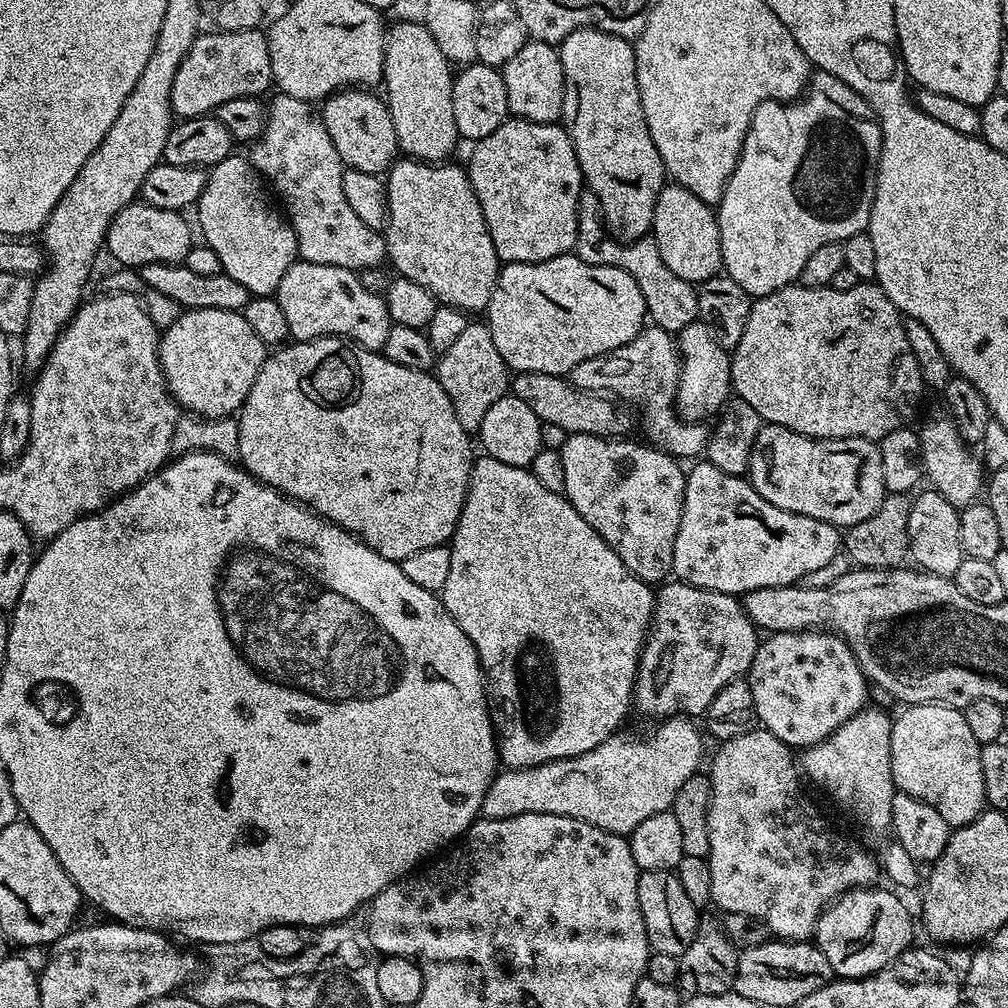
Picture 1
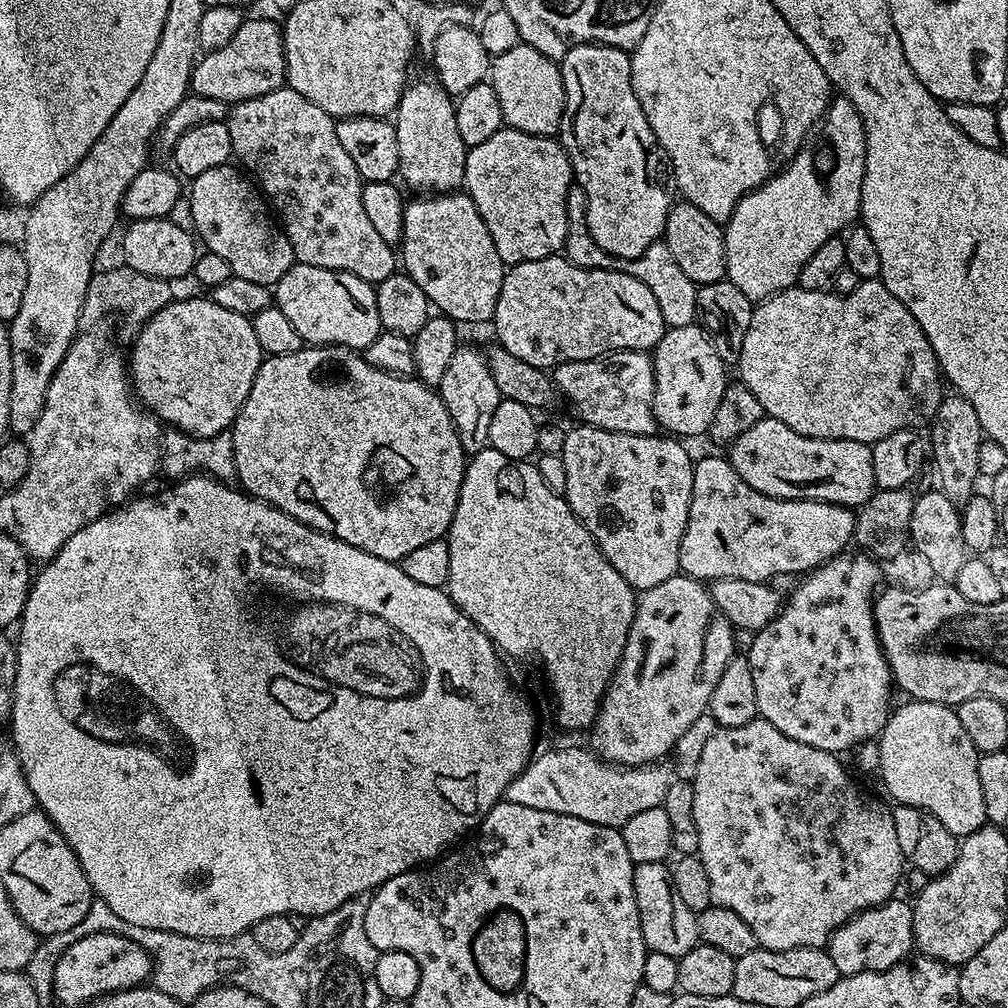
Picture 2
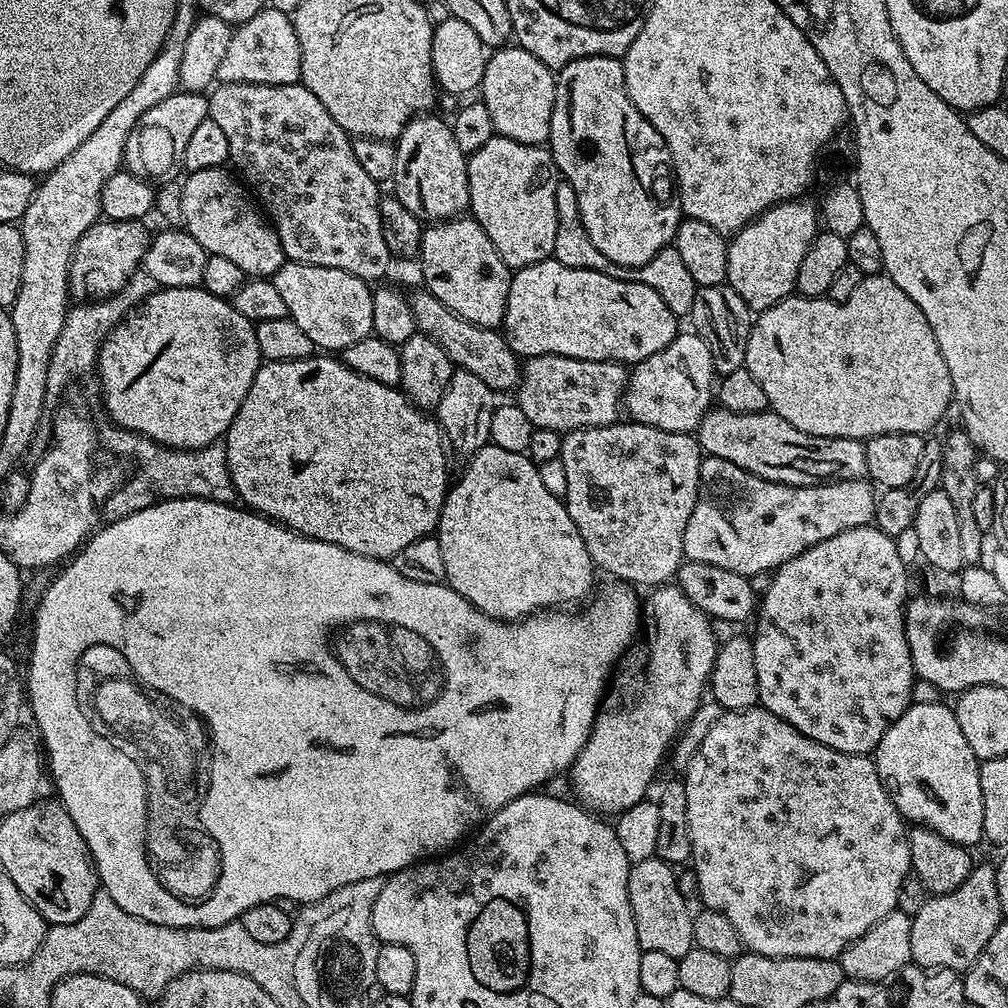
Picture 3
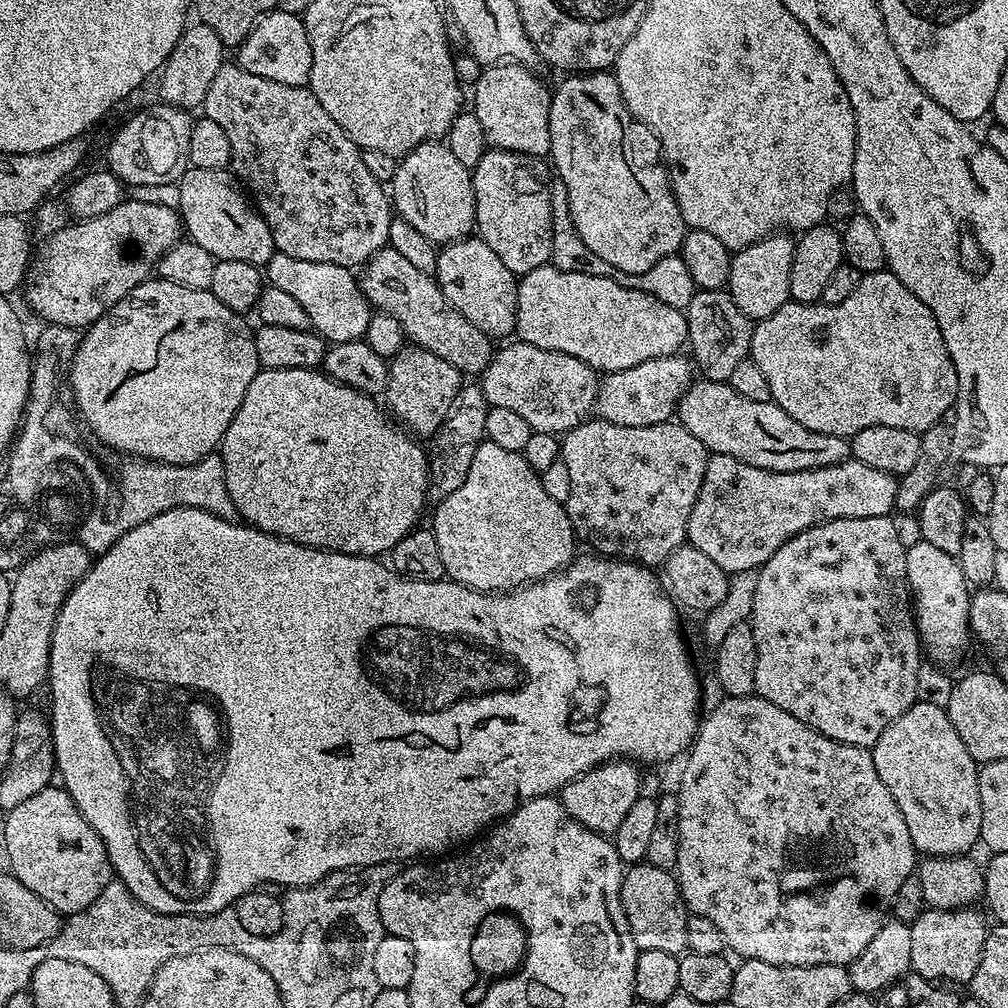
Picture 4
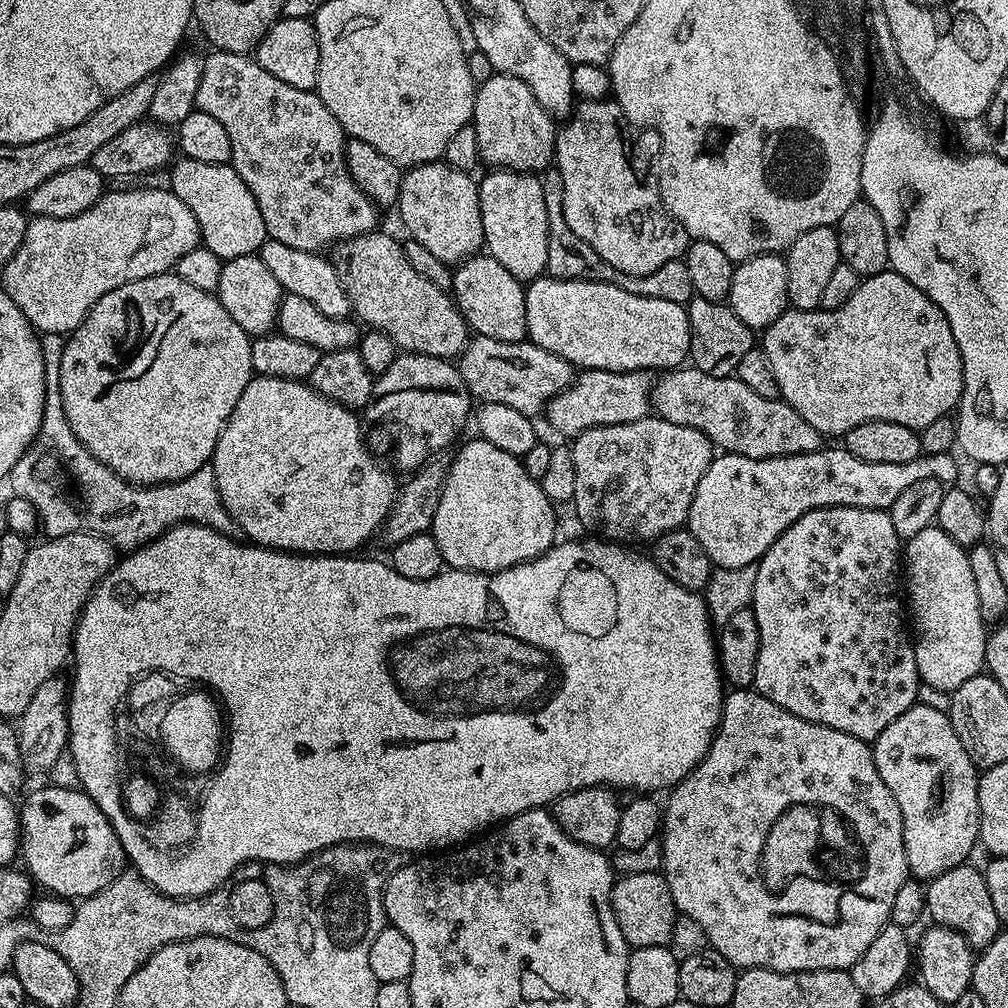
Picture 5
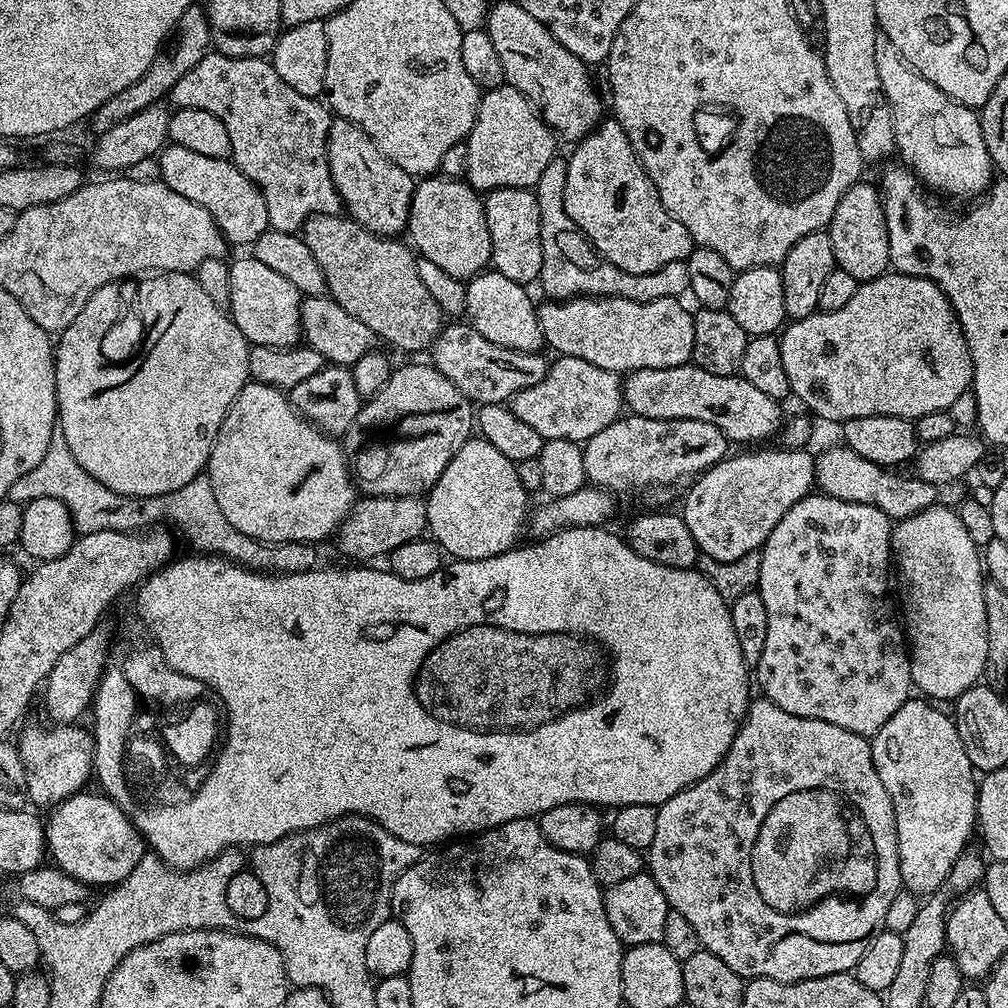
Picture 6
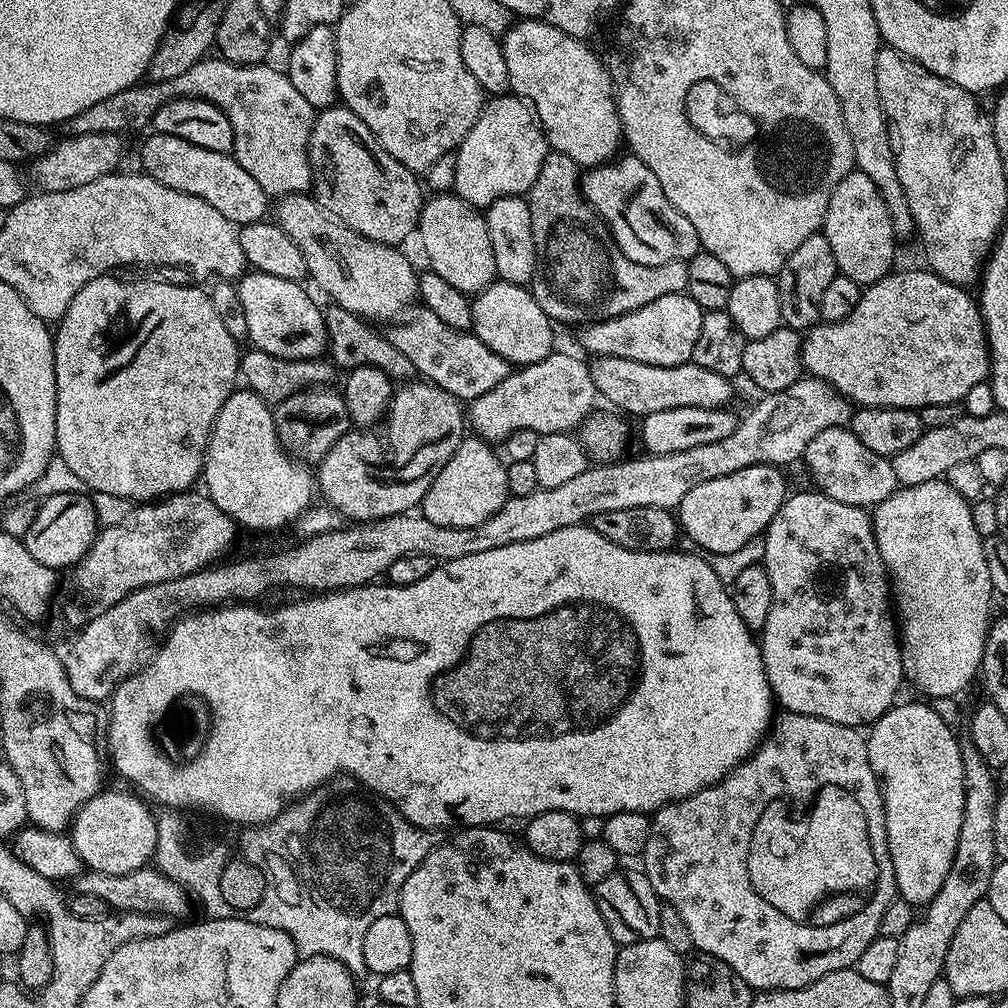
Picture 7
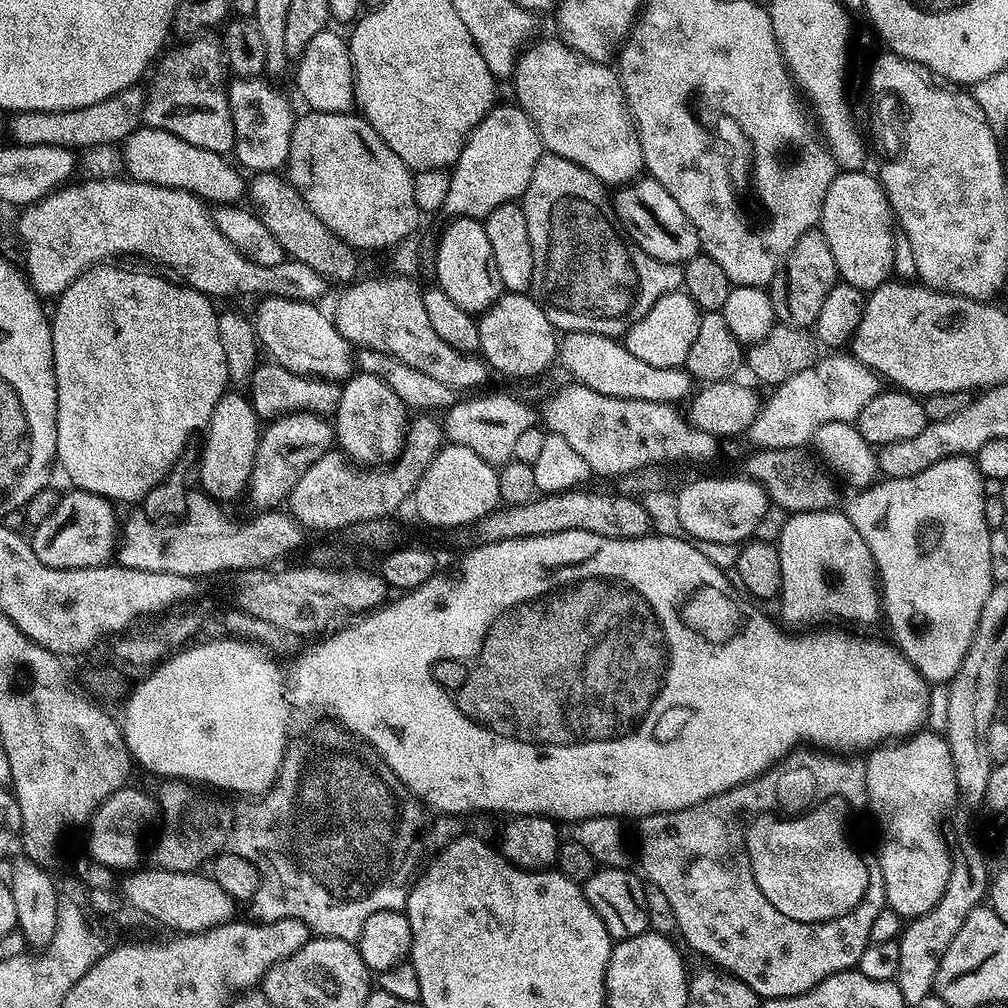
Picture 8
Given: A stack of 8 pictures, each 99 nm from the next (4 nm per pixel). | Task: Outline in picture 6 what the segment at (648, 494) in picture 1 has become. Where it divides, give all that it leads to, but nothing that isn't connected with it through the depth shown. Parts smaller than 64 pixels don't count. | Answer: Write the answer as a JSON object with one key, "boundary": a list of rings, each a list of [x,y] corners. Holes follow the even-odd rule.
{"boundary":[[[631,414],[621,415],[606,430],[598,430],[594,438],[583,441],[582,447],[585,481],[613,494],[668,488],[679,480],[707,472],[730,452],[730,442],[712,422],[659,420]]]}

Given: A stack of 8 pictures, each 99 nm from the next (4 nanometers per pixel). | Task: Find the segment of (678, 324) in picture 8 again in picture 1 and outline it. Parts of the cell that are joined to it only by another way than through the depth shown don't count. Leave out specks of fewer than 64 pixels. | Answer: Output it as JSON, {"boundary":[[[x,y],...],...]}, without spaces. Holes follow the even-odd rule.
{"boundary":[[[569,254],[567,256],[555,256],[549,260],[543,260],[537,264],[510,264],[505,263],[500,269],[500,277],[496,279],[494,294],[490,298],[486,309],[486,323],[490,334],[494,338],[494,346],[498,346],[498,354],[508,363],[513,373],[537,372],[538,374],[554,374],[555,376],[567,377],[582,362],[586,362],[595,356],[604,356],[608,352],[618,350],[618,346],[626,346],[626,342],[640,333],[645,327],[648,307],[642,298],[642,290],[638,290],[638,282],[626,274],[626,270],[618,270],[614,266],[594,266],[582,262],[579,256]]]}

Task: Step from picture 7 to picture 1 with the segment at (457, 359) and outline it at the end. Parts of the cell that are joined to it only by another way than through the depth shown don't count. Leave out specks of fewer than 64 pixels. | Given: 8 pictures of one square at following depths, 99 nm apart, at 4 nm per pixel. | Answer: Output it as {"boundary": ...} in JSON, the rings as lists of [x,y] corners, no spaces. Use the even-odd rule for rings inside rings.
{"boundary":[[[645,326],[626,346],[582,362],[570,373],[570,383],[583,392],[621,396],[629,405],[637,404],[644,415],[644,432],[660,451],[670,456],[696,456],[708,447],[710,428],[704,422],[681,420],[674,405],[680,381],[680,350],[673,333]]]}

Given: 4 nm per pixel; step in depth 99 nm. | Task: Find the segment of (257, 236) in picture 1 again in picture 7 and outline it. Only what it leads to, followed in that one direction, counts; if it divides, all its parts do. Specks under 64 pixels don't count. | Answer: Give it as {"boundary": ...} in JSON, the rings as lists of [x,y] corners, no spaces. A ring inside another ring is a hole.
{"boundary":[[[153,131],[152,136],[144,140],[140,148],[140,160],[144,163],[143,171],[153,176],[162,186],[170,186],[170,190],[178,190],[186,194],[194,194],[194,198],[202,198],[202,202],[210,202],[218,214],[229,224],[243,226],[258,224],[265,219],[264,211],[270,208],[270,198],[242,170],[235,155],[206,150],[206,146],[194,146],[194,142],[186,142],[186,138],[174,138],[174,134],[162,134]]]}

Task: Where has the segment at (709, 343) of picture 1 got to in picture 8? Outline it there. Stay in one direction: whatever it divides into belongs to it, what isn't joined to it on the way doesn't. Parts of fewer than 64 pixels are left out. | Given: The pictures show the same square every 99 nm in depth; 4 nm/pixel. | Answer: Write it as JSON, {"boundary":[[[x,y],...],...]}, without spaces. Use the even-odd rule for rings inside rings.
{"boundary":[[[492,392],[489,396],[476,396],[473,400],[457,399],[451,408],[443,413],[445,437],[458,446],[466,446],[493,466],[499,466],[512,459],[514,445],[525,430],[537,427],[538,412],[524,400],[508,392]]]}

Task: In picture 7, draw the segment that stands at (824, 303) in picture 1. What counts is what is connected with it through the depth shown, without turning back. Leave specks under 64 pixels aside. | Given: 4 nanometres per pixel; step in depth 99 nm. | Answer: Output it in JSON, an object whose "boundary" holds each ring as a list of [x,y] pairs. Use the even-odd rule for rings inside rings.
{"boundary":[[[893,270],[878,282],[867,285],[858,298],[858,306],[846,314],[838,322],[821,322],[815,328],[809,328],[803,333],[800,346],[800,362],[803,371],[809,377],[824,380],[835,392],[839,392],[845,400],[862,408],[914,408],[921,409],[931,404],[960,404],[963,396],[968,396],[980,383],[990,376],[990,361],[988,358],[988,336],[984,333],[984,320],[980,317],[980,307],[971,291],[965,290],[959,284],[946,282],[931,270],[924,272],[899,272]]]}

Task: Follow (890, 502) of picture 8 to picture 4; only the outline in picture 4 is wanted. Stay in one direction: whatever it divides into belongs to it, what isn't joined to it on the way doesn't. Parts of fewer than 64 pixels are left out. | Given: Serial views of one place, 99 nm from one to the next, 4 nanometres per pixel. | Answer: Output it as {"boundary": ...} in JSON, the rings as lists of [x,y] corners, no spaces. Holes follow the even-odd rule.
{"boundary":[[[925,540],[908,548],[906,574],[923,651],[929,661],[949,666],[963,654],[970,641],[968,615],[972,597],[968,579],[962,574],[955,556],[946,554],[946,550],[938,550],[938,546],[930,546],[930,542]]]}

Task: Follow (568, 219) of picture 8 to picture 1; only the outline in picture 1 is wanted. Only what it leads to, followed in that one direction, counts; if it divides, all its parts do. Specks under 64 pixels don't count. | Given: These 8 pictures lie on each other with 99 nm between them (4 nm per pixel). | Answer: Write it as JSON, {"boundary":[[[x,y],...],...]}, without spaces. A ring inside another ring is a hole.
{"boundary":[[[585,190],[580,194],[578,234],[574,252],[587,264],[614,266],[618,270],[626,270],[626,274],[630,274],[630,278],[638,282],[638,290],[642,290],[648,316],[655,327],[679,334],[699,317],[696,288],[690,282],[678,278],[678,274],[674,274],[674,270],[670,270],[670,266],[662,262],[662,254],[658,254],[655,238],[649,234],[631,242],[615,240],[604,226],[604,218],[600,215],[600,203],[591,190]]]}

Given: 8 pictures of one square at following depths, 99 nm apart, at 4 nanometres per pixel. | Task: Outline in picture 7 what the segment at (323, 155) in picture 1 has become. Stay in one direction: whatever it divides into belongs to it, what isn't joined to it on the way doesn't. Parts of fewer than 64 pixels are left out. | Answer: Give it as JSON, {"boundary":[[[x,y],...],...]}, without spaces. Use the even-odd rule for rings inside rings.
{"boundary":[[[223,58],[212,59],[199,60],[197,64],[190,66],[190,70],[186,70],[186,74],[178,74],[178,78],[170,78],[166,82],[156,80],[141,82],[135,84],[133,88],[127,88],[118,94],[113,94],[111,98],[106,98],[103,102],[90,106],[90,110],[82,110],[82,114],[67,121],[66,128],[69,128],[67,131],[73,136],[129,134],[128,132],[136,132],[139,128],[145,127],[147,129],[151,125],[154,114],[158,114],[158,110],[162,110],[162,106],[166,106],[171,100],[185,98],[205,100],[218,106],[218,110],[222,110],[222,114],[226,114],[226,118],[230,122],[230,130],[234,134],[232,152],[236,161],[242,166],[242,170],[246,170],[246,174],[250,174],[250,178],[254,178],[254,182],[258,182],[258,186],[262,186],[262,190],[269,198],[289,196],[295,192],[307,193],[312,186],[312,167],[308,157],[308,143],[312,127],[316,121],[317,109],[312,108],[310,102],[306,102],[306,98],[302,98],[302,94],[298,94],[294,82],[290,82],[287,71],[280,69],[279,72],[278,69],[271,68],[271,63],[235,64]]]}

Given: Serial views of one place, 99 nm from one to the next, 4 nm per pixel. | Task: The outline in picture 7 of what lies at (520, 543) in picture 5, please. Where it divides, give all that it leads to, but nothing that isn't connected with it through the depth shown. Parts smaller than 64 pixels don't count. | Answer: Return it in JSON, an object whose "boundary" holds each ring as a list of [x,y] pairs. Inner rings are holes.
{"boundary":[[[465,438],[426,490],[422,514],[438,526],[473,528],[490,518],[508,501],[506,464],[491,443],[479,438]]]}

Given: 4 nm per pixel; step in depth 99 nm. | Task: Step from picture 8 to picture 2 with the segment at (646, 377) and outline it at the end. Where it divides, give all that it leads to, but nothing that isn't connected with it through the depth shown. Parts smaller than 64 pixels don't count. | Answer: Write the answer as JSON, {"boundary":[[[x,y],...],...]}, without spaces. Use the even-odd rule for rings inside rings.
{"boundary":[[[773,416],[754,422],[750,430],[732,441],[726,456],[747,484],[770,498],[817,500],[856,510],[861,504],[867,504],[873,492],[877,491],[869,445],[853,440],[803,436]]]}

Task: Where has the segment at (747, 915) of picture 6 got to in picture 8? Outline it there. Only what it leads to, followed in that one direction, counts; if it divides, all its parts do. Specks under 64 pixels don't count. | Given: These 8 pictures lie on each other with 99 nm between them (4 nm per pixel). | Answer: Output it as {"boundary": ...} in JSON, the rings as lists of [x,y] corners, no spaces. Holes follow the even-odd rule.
{"boundary":[[[808,748],[802,749],[801,752],[793,750],[783,760],[773,764],[768,771],[760,773],[753,780],[747,780],[744,784],[734,786],[717,796],[706,798],[694,806],[686,806],[682,810],[650,814],[643,817],[638,824],[641,834],[644,835],[644,841],[638,844],[638,864],[644,867],[643,875],[647,883],[653,888],[662,890],[662,894],[666,894],[670,906],[674,908],[676,929],[679,935],[684,935],[685,942],[694,951],[701,952],[708,959],[705,961],[711,962],[715,967],[746,982],[746,986],[750,986],[750,990],[754,990],[757,996],[764,1000],[797,996],[810,991],[811,988],[818,986],[834,974],[855,969],[862,958],[862,950],[866,950],[870,942],[870,926],[874,922],[874,917],[878,915],[878,910],[886,907],[884,879],[878,878],[882,874],[874,874],[874,872],[870,874],[858,862],[858,858],[864,858],[864,850],[852,845],[852,840],[848,837],[851,820],[859,814],[860,804],[862,808],[862,801],[866,796],[864,760],[860,758],[847,760],[844,757],[847,755],[836,755],[840,756],[831,756],[828,752],[811,752]],[[812,792],[818,792],[818,804],[820,800],[824,800],[818,812],[812,812]],[[830,820],[834,820],[834,836],[830,836]]]}

